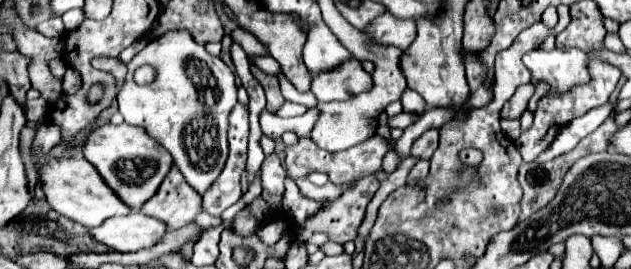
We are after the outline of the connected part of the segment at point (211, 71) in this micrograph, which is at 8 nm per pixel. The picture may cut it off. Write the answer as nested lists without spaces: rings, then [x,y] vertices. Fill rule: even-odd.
[[[171,30],[163,36],[149,42],[129,64],[127,64],[127,82],[123,90],[117,94],[119,100],[119,112],[125,118],[127,124],[143,128],[155,142],[159,142],[171,156],[175,166],[181,170],[189,186],[203,196],[211,184],[217,180],[221,170],[227,162],[227,128],[229,128],[229,114],[237,104],[237,86],[235,86],[235,74],[233,70],[221,60],[211,56],[205,46],[199,46],[189,32],[185,30]],[[151,64],[157,68],[157,78],[151,84],[139,86],[133,80],[133,72],[143,66]]]

